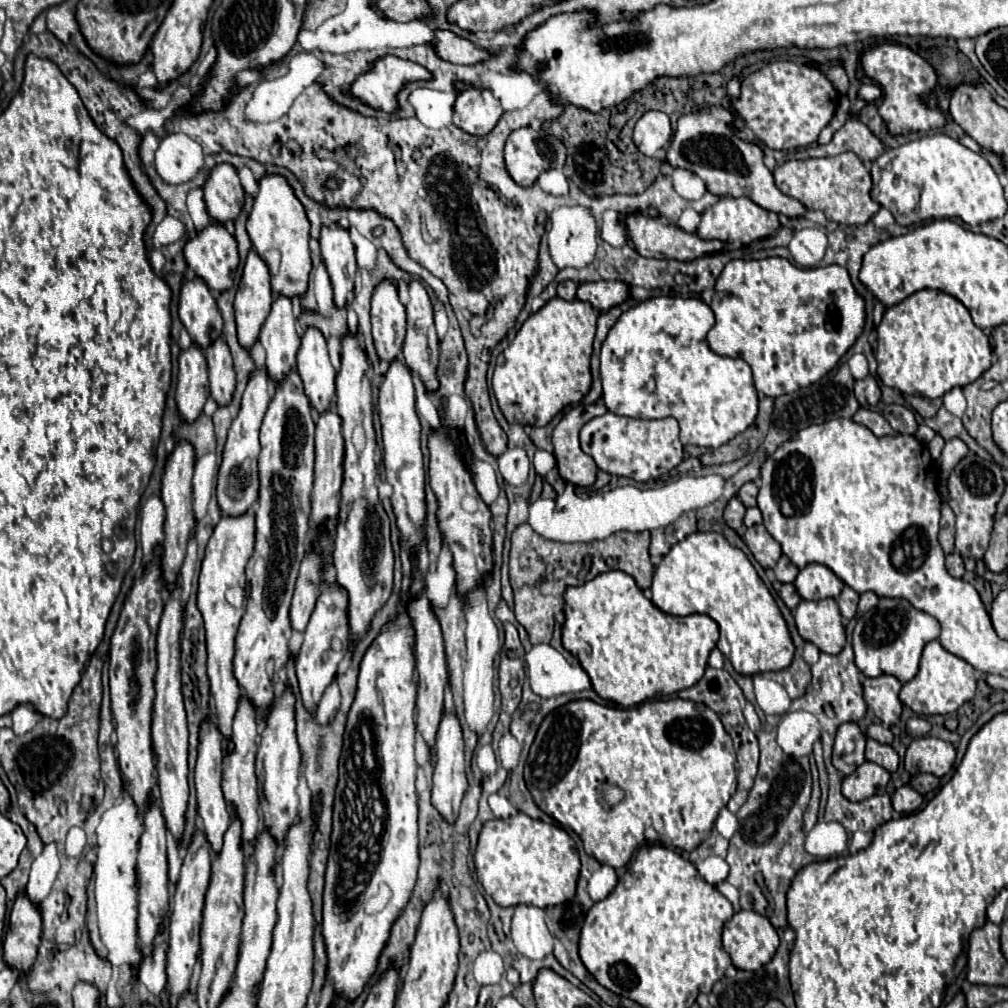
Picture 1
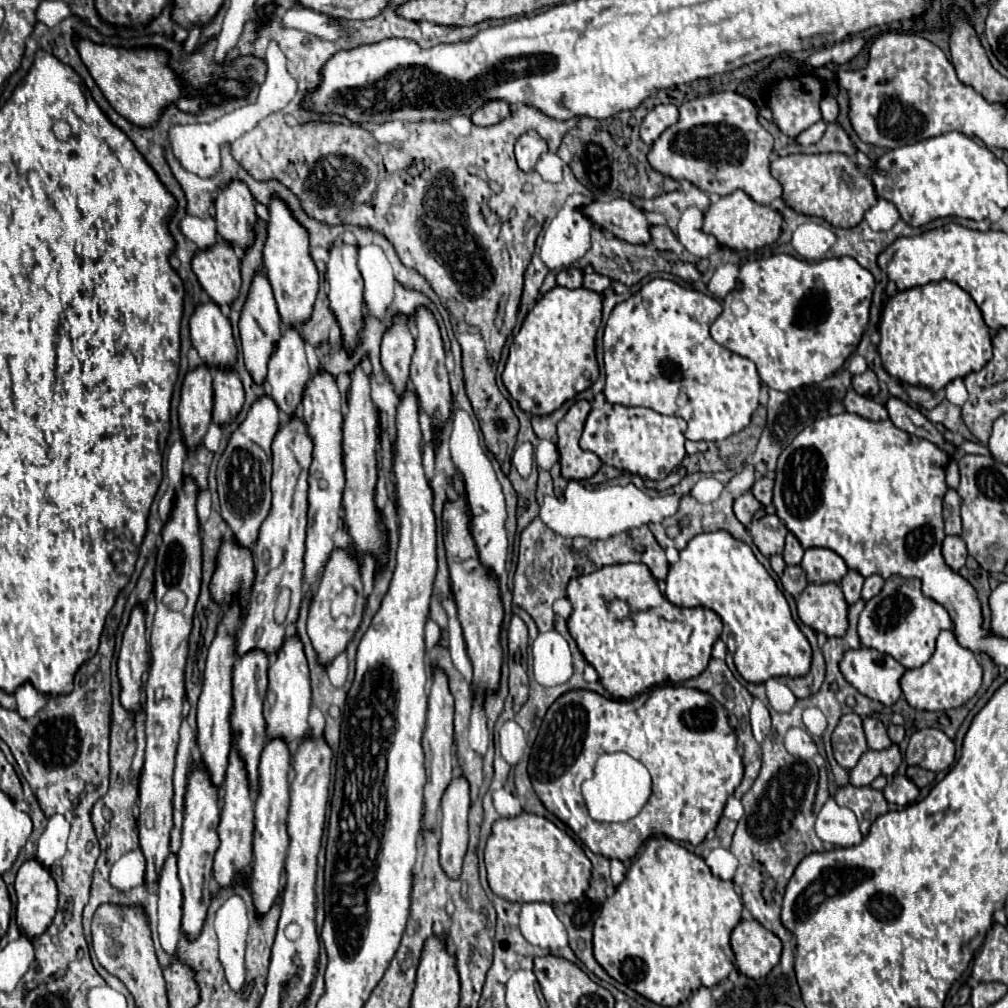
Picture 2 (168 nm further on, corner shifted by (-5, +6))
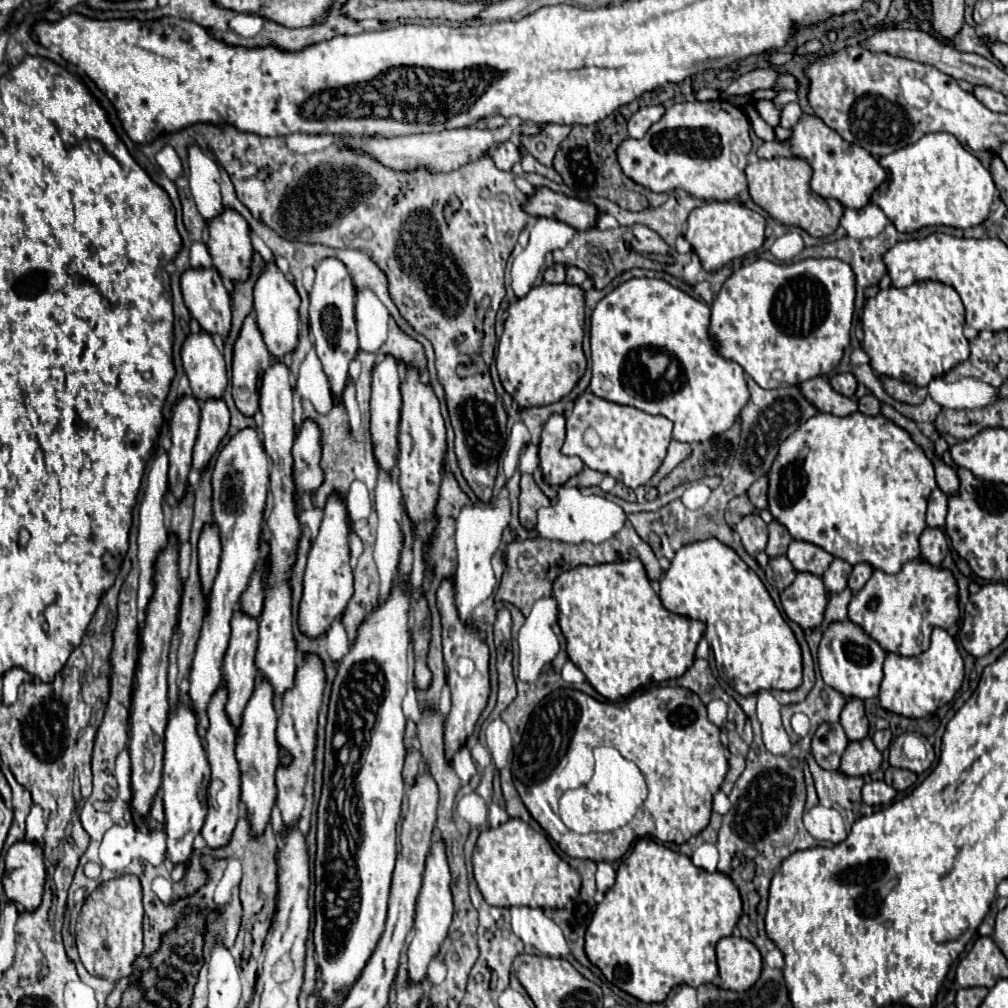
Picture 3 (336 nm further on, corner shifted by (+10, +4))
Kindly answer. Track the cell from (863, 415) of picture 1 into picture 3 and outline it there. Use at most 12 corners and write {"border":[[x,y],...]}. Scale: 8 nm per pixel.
{"border":[[824,378],[798,384],[820,412],[850,416],[856,400],[838,394]]}

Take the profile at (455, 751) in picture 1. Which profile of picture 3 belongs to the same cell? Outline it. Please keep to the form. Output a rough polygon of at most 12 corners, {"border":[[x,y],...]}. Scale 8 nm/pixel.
{"border":[[444,840],[432,842],[408,948],[420,982],[452,922]]}

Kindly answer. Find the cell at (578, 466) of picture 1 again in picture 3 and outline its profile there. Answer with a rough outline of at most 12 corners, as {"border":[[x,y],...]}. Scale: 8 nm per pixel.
{"border":[[552,414],[542,430],[544,482],[560,486],[584,462],[562,454],[564,414]]}

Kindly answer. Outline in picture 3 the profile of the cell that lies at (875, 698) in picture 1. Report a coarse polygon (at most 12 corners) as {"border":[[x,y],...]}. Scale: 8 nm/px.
{"border":[[850,620],[818,650],[824,682],[844,696],[878,696],[886,652]]}

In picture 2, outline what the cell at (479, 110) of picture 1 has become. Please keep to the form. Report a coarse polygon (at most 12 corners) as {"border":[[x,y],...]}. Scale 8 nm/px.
{"border":[[487,102],[471,116],[477,126],[493,126],[511,114],[509,104]]}

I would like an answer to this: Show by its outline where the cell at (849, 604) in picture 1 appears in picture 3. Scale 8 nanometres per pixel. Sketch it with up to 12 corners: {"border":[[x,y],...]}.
{"border":[[834,560],[822,580],[830,594],[846,588],[852,566]]}

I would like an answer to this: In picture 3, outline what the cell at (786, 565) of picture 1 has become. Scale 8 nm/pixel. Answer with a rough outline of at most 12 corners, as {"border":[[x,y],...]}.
{"border":[[770,522],[764,552],[770,558],[786,556],[792,536],[782,524]]}

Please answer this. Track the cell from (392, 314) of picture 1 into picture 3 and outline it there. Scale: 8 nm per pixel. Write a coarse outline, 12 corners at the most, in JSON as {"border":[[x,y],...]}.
{"border":[[384,354],[372,368],[374,456],[386,472],[398,454],[398,364]]}

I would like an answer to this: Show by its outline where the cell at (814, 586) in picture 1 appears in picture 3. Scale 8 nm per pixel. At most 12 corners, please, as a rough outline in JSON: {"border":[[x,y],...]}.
{"border":[[794,540],[786,556],[796,572],[822,576],[834,560],[820,546]]}

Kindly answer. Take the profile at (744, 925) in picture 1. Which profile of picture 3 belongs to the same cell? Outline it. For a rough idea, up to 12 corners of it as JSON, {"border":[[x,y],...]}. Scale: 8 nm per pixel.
{"border":[[742,936],[716,946],[722,988],[748,990],[762,972],[758,948]]}

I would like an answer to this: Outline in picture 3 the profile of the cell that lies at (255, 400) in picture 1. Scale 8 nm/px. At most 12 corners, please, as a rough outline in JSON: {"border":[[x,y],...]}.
{"border":[[254,426],[212,470],[222,556],[190,670],[208,728],[240,594],[260,560],[268,454]]}

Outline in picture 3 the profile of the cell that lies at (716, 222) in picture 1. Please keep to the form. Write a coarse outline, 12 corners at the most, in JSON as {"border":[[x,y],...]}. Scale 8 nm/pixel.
{"border":[[736,202],[690,212],[684,236],[714,272],[764,244],[764,218]]}

